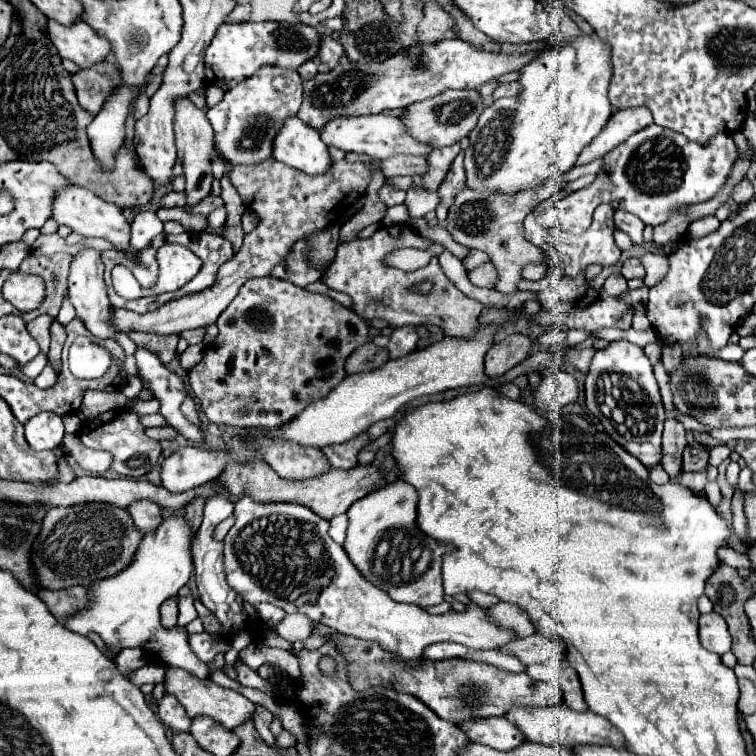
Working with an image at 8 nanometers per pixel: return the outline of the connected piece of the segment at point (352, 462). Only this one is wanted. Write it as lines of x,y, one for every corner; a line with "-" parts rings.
362,433
362,435
354,437
352,441
346,441
346,443
340,443
340,445
332,445
332,447
322,449
322,451
328,457
332,467
336,467
336,469
352,469
352,467
358,465
356,455
362,449
362,445
366,445
366,443
368,443
368,437
366,437
366,433

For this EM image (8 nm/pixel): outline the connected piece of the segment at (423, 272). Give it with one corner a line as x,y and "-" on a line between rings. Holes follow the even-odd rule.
410,225
380,227
368,239
354,239
348,243
340,243
338,257
336,257
338,261
334,261
332,267
324,273
322,283
328,289
350,295
352,311
364,321
380,319
380,321
386,321
390,327
402,327
402,325
414,325
414,323
434,323
442,328
445,336
470,337
478,327
478,315
482,311
482,303
464,295
444,275
438,263
438,257
432,257
426,267
410,271
410,273
384,263
386,255
396,249
402,249
402,247
430,249
432,243
434,241
422,237
-
426,279
432,283
434,295
420,295
414,291
414,287
422,285

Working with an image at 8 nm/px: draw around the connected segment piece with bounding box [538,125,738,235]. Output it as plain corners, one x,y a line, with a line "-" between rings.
648,125
604,155
604,165
592,185
566,195
554,207
540,213
538,223
580,235
590,227
592,211
600,203
610,203
614,209
638,215
646,225
660,225
668,219
670,209
712,199
726,181
736,155
738,149
730,133
718,133
700,145
672,129

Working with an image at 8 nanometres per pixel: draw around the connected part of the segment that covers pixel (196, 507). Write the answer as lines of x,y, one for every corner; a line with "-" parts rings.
194,499
184,511
184,519
186,519
186,523
190,525
190,529
192,531
196,531
198,527
200,527
200,523
202,523
202,509
204,509
204,499

